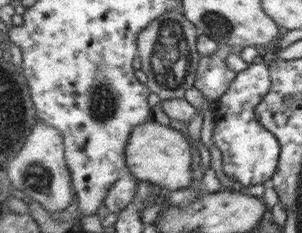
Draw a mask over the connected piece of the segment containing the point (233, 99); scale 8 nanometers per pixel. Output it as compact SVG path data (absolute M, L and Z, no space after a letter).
M267 63L249 64L246 70L237 72L235 78L227 90L219 96L218 107L214 111L214 127L210 140L213 142L212 151L221 157L221 170L226 176L233 176L234 183L238 186L250 187L251 185L267 185L273 173L276 171L275 166L279 162L280 145L273 133L263 128L255 118L253 109L260 102L264 94L269 90L270 79L268 76Z

